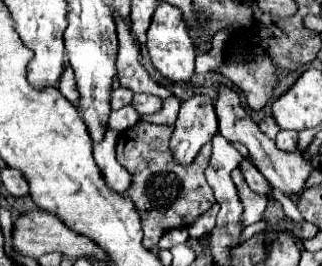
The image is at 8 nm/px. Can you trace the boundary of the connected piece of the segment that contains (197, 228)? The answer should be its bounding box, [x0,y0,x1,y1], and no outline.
[187,205,219,239]

